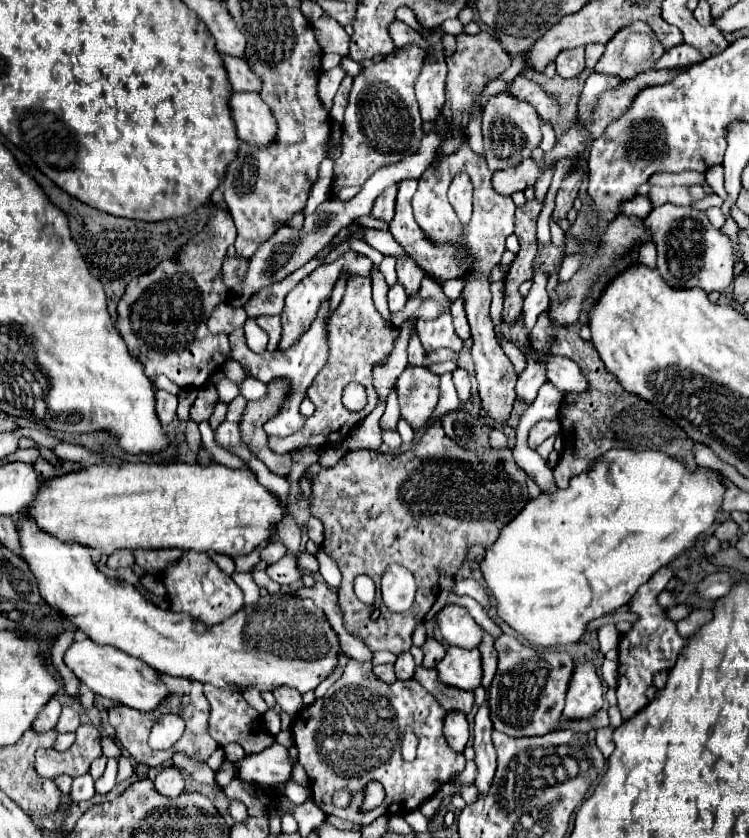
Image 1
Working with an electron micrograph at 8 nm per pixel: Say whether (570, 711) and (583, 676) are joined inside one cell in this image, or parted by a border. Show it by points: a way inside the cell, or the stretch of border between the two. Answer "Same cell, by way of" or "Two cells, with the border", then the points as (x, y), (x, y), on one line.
Same cell, by way of (572, 694)

